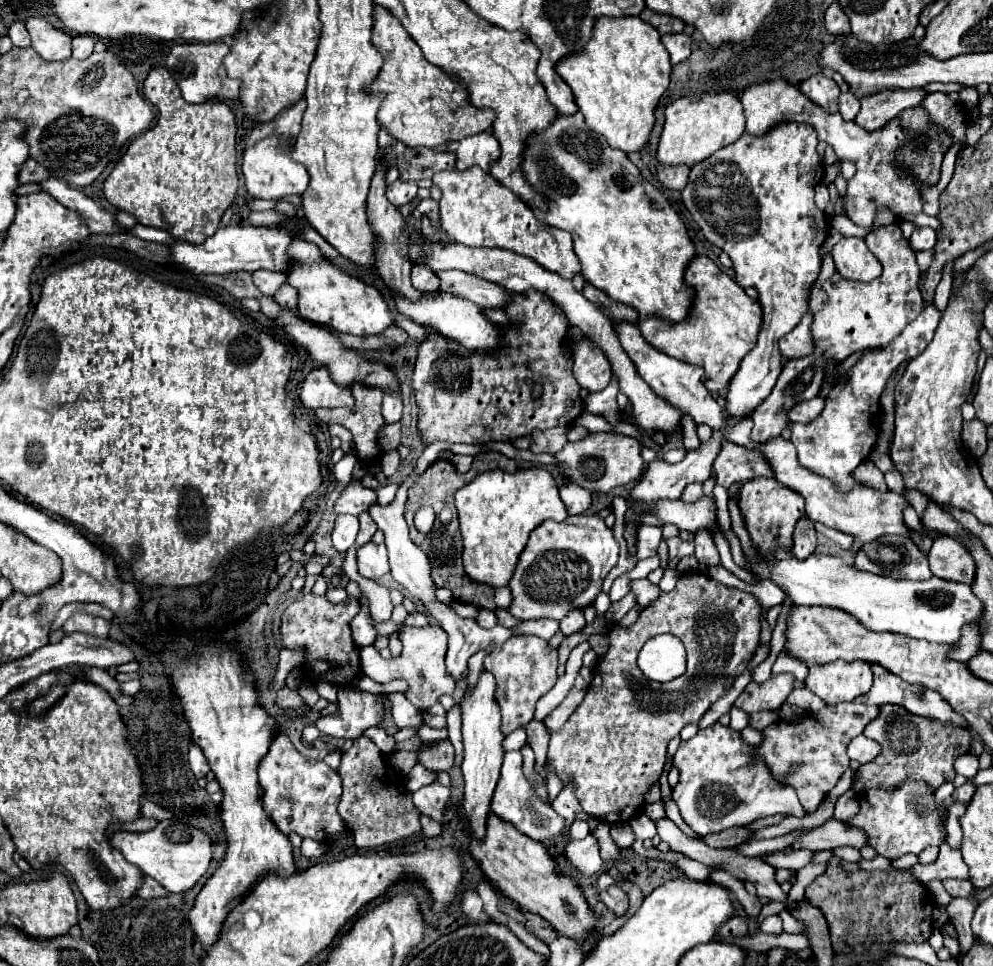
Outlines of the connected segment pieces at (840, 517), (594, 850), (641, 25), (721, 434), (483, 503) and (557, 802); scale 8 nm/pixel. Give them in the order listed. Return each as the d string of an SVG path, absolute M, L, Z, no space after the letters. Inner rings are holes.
M745 418L745 422L741 422L741 426L737 426L737 430L733 430L733 434L729 434L729 440L735 444L743 444L743 446L755 446L757 450L761 450L767 458L769 464L773 464L773 472L775 478L789 486L791 490L799 492L805 498L807 504L807 516L815 522L823 522L825 526L837 528L849 536L855 538L853 546L851 546L851 554L859 552L861 546L865 542L877 540L883 534L903 534L909 536L909 528L903 522L903 510L907 508L907 502L901 494L895 492L879 492L867 486L855 486L849 494L841 494L839 490L833 490L833 484L809 470L805 470L799 462L797 462L797 454L793 450L793 444L783 440L783 438L773 438L773 442L765 442L765 444L757 444L757 442L749 442L749 418Z
M591 834L583 840L569 842L569 846L565 848L565 856L571 860L571 864L575 868L579 868L587 876L608 873L614 880L631 881L629 878L625 878L614 866L599 862L599 846Z
M601 16L593 24L593 34L581 52L569 54L555 64L557 74L573 90L575 102L585 116L585 124L603 134L611 148L623 152L641 150L655 124L655 106L669 86L669 54L659 40L659 32L639 16Z
M715 428L711 438L707 442L701 442L701 446L697 450L687 450L685 458L677 464L667 464L667 462L651 462L645 466L645 472L643 472L643 478L639 480L639 484L633 486L631 494L629 494L629 500L643 500L645 504L651 504L659 498L669 498L669 500L675 500L675 498L681 498L683 494L683 488L691 482L705 482L709 476L711 476L711 466L721 450L721 442L727 440L727 434L723 428Z
M541 466L519 468L517 472L483 472L455 492L455 508L463 534L463 568L475 582L507 586L521 550L533 528L543 520L565 520L567 508L559 498L557 482Z
M573 780L563 788L563 790L558 794L557 798L551 803L554 810L565 818L565 832L567 835L570 830L570 826L576 818L576 814L582 811L581 805L575 796L575 786Z

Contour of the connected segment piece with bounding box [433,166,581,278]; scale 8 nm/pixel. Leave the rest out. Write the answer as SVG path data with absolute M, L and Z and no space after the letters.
M473 166L465 172L445 170L433 176L433 184L441 188L439 222L449 240L467 246L499 246L517 254L529 256L541 266L555 270L565 278L579 272L579 262L573 252L573 238L565 230L557 230L537 220L531 208L525 206L509 188L497 182L489 172Z

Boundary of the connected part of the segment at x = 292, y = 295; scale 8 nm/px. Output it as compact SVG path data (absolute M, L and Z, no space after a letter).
M285 282L283 286L279 286L279 290L275 292L273 298L275 298L275 302L277 302L279 306L289 308L289 310L297 310L297 296L299 296L299 292Z

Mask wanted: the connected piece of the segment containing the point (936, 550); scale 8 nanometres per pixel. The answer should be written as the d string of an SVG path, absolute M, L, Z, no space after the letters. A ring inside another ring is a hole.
M937 538L929 552L931 572L939 578L971 584L975 578L975 560L969 550L955 538Z

